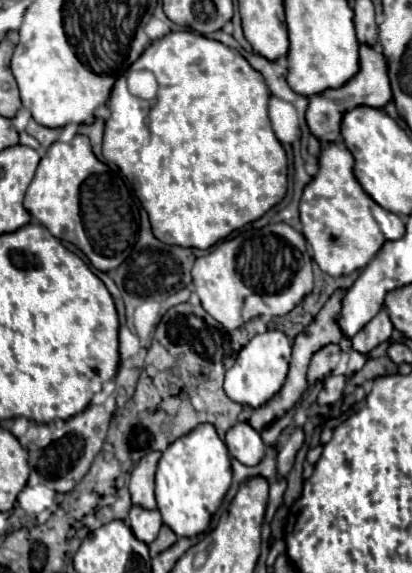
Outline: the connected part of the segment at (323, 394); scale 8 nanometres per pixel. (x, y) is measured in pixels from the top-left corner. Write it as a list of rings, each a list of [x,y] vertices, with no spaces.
[[[327,376],[325,382],[323,382],[323,390],[319,392],[319,398],[317,398],[317,404],[319,406],[329,406],[333,402],[337,402],[343,394],[343,388],[345,388],[345,376]]]

